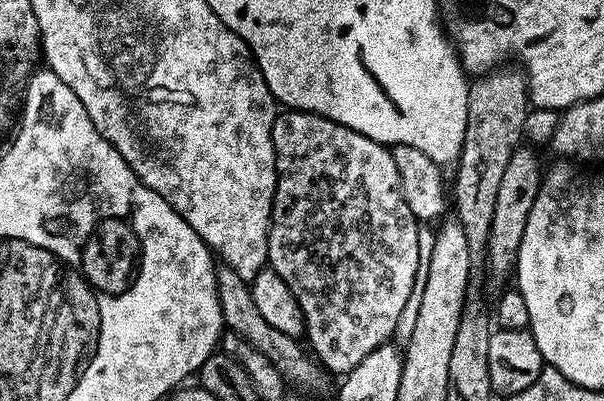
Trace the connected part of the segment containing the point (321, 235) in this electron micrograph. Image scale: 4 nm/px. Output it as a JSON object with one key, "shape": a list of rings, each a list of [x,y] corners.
{"shape":[[[284,110],[277,115],[272,127],[272,145],[276,155],[276,193],[272,203],[272,225],[268,228],[268,264],[278,274],[278,278],[282,278],[286,286],[290,286],[302,310],[306,344],[311,355],[329,373],[337,372],[337,377],[343,378],[354,370],[354,366],[358,366],[358,362],[362,362],[362,358],[366,358],[366,354],[378,350],[378,346],[389,343],[395,337],[398,318],[401,317],[402,310],[410,298],[410,290],[414,290],[415,275],[422,266],[418,254],[418,230],[421,225],[410,206],[406,206],[398,166],[394,166],[392,153],[385,145],[374,142],[325,116],[295,110]]]}

